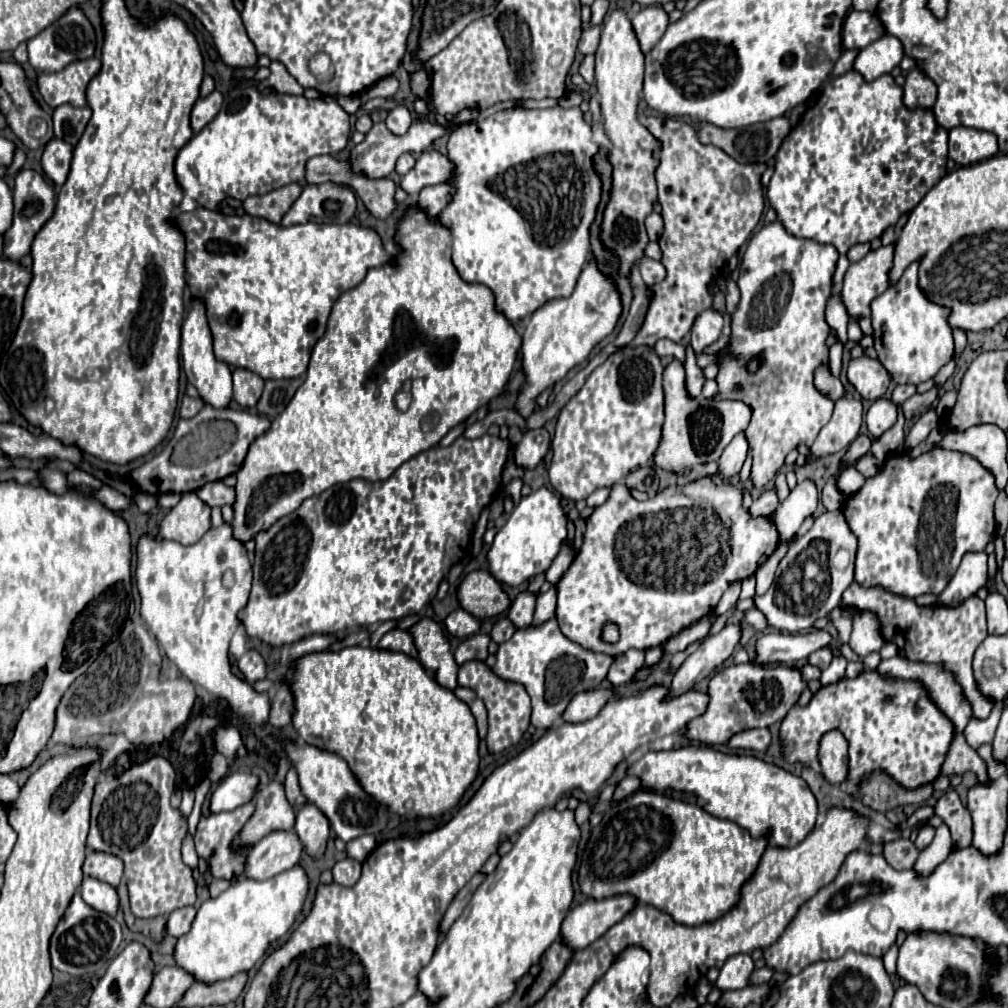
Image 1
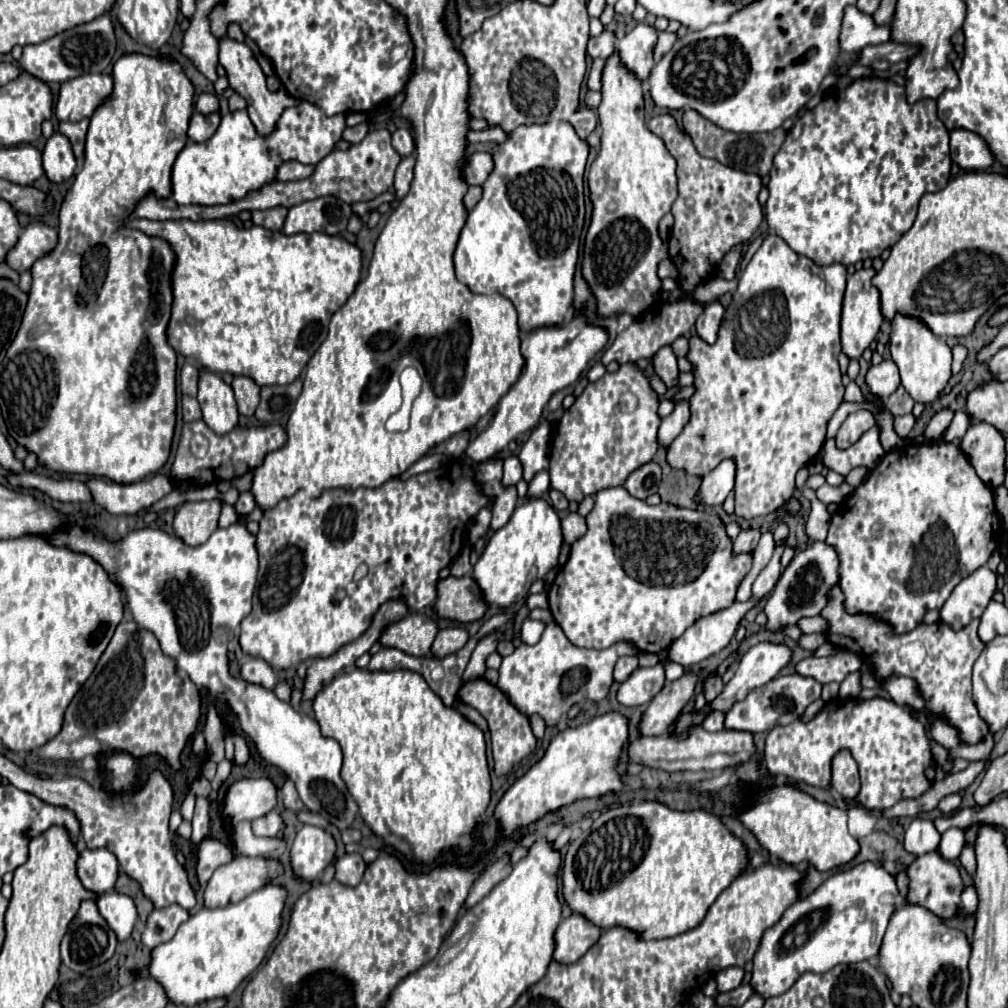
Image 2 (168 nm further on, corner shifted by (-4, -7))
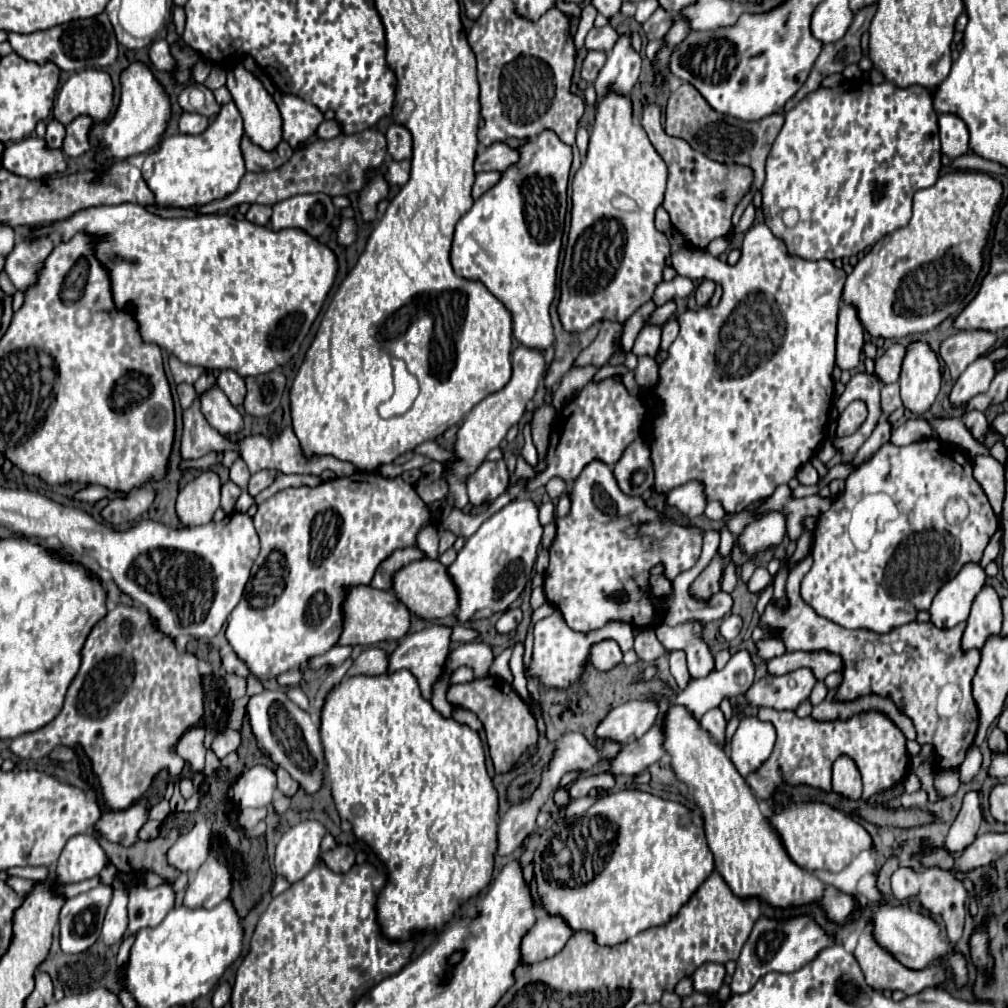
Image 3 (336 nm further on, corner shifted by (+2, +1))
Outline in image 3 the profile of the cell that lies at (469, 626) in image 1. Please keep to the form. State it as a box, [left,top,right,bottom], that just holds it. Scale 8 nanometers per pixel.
[388,625,452,699]

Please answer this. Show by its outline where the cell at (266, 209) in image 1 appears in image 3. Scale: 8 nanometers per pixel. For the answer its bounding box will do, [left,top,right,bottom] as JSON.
[246,205,272,225]

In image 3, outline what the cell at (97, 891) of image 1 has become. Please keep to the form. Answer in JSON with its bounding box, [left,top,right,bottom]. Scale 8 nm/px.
[102,889,128,945]

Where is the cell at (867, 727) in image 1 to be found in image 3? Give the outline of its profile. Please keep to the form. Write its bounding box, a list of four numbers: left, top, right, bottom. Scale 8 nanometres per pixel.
[748,707,910,799]

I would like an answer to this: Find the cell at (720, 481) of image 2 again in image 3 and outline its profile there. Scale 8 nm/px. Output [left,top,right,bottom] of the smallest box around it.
[668,481,708,517]

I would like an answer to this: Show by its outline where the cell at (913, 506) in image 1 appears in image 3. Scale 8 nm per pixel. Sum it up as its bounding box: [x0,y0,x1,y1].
[802,439,998,633]

